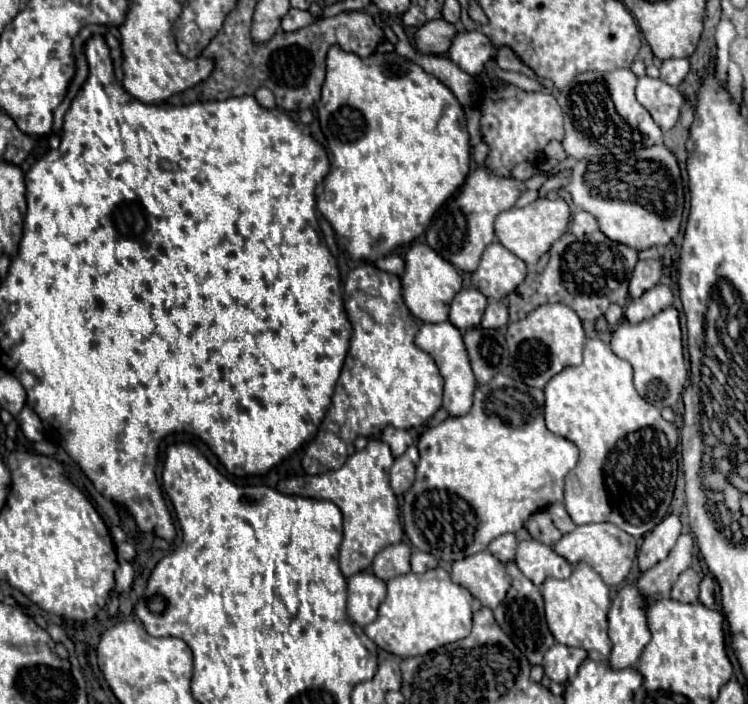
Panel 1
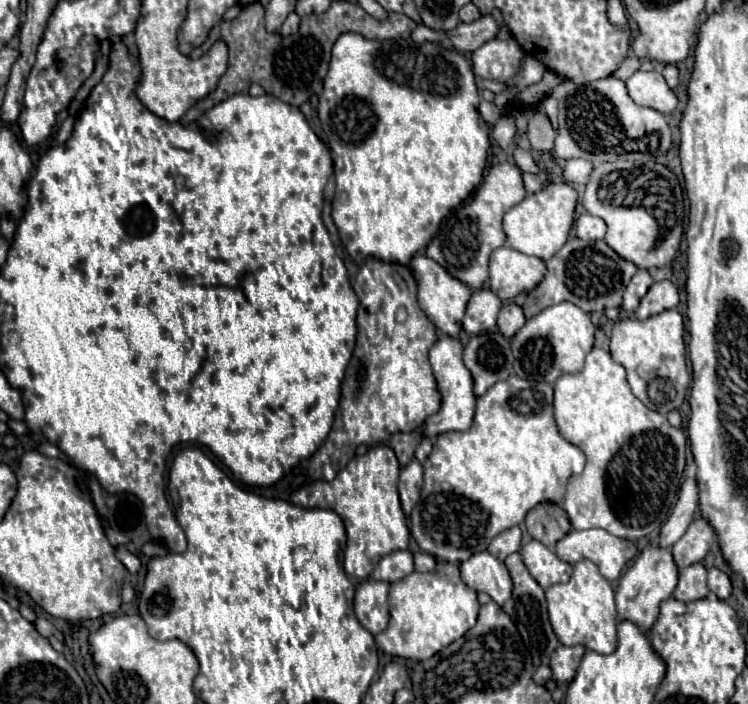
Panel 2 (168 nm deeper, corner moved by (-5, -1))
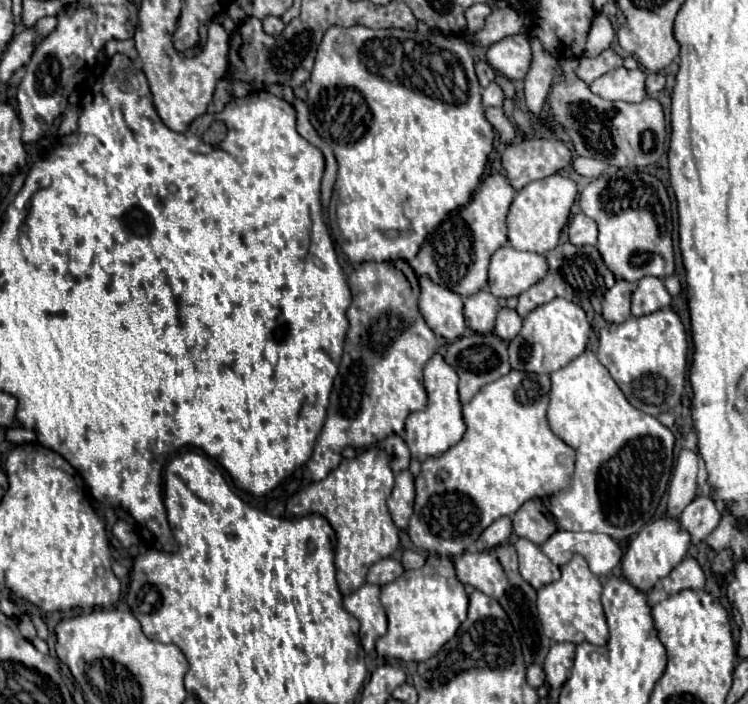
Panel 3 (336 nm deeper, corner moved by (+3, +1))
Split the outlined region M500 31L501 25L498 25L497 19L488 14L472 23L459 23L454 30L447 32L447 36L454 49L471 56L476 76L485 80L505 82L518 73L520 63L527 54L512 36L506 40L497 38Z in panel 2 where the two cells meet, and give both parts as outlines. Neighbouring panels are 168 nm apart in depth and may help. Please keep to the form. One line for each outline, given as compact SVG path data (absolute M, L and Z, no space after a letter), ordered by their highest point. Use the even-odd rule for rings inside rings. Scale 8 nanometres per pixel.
M492 14L482 16L472 23L459 23L454 30L447 32L450 45L462 54L471 55L492 39L496 39L501 25Z
M512 36L503 40L492 39L473 51L471 60L474 74L479 78L493 81L508 81L520 69L526 52Z

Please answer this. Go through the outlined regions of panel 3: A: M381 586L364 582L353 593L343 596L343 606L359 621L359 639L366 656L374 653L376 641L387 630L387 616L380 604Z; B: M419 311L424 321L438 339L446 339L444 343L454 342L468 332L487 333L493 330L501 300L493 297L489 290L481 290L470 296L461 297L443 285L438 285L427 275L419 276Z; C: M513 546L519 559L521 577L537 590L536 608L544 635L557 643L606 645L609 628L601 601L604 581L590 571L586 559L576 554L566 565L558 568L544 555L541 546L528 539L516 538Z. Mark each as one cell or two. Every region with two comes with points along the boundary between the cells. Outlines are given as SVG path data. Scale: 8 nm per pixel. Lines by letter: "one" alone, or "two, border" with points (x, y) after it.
A: one
B: two, border (463, 298), (462, 316), (468, 331)
C: two, border (561, 568), (560, 575), (556, 580), (544, 584), (537, 590)

